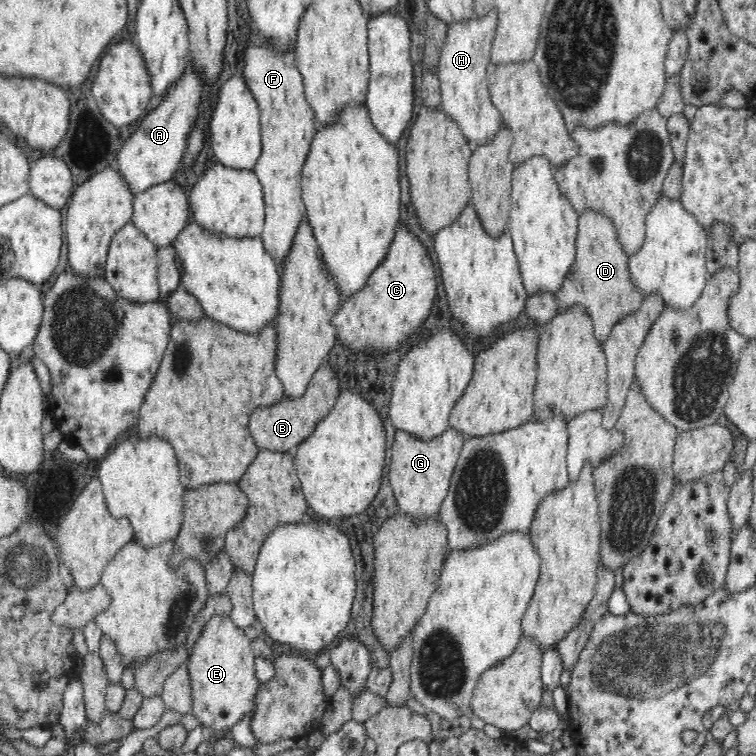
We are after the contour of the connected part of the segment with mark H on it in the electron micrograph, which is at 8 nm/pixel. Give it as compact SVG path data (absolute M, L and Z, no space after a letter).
M494 8L482 18L473 15L470 20L448 24L438 58L436 73L441 86L441 110L454 119L473 151L486 142L492 142L494 134L502 126L501 114L491 103L488 86L491 48L497 24L498 11Z

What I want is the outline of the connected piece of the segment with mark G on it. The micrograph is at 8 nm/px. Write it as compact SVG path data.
M449 426L440 436L428 442L418 440L415 436L397 429L394 438L389 482L398 508L410 518L417 520L436 516L448 494L450 480L464 446L465 436Z

